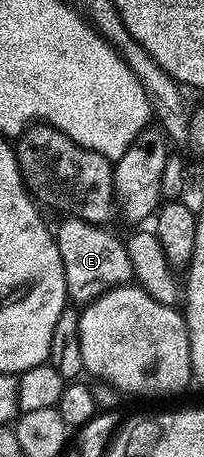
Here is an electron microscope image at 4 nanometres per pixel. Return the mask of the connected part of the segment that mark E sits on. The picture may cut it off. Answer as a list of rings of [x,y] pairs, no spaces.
[[[67,217],[54,230],[55,242],[61,251],[61,263],[65,267],[67,295],[72,302],[90,303],[102,293],[128,284],[132,280],[131,264],[126,244],[99,223],[83,221],[79,217]]]

